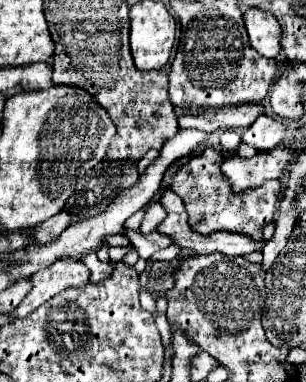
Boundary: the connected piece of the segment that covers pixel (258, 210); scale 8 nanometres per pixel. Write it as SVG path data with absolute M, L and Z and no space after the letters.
M216 148L202 150L198 156L190 158L188 164L182 166L182 170L178 170L178 174L172 180L172 188L184 200L184 206L188 212L188 224L194 232L212 234L212 232L225 230L246 234L246 236L260 240L264 222L272 222L274 212L280 206L282 182L270 180L258 188L250 188L240 194L232 194L232 184L220 170L224 158L226 158L224 152L220 152Z

